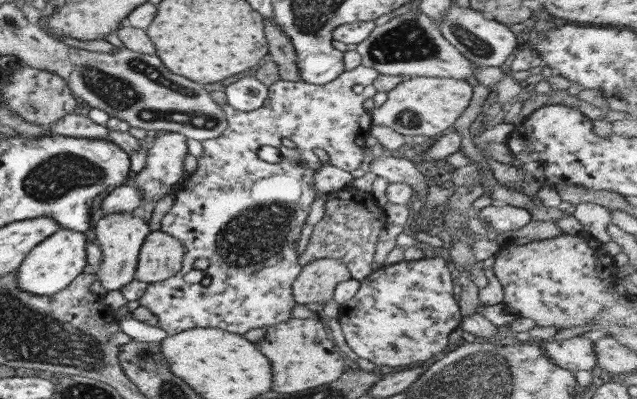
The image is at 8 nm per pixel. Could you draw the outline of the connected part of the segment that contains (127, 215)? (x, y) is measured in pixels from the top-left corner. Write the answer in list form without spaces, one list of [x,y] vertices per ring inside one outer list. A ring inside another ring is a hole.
[[[131,211],[105,214],[99,221],[93,223],[90,233],[102,252],[102,259],[95,275],[105,290],[120,290],[134,279],[138,254],[145,237],[150,232],[149,225],[133,215]]]

